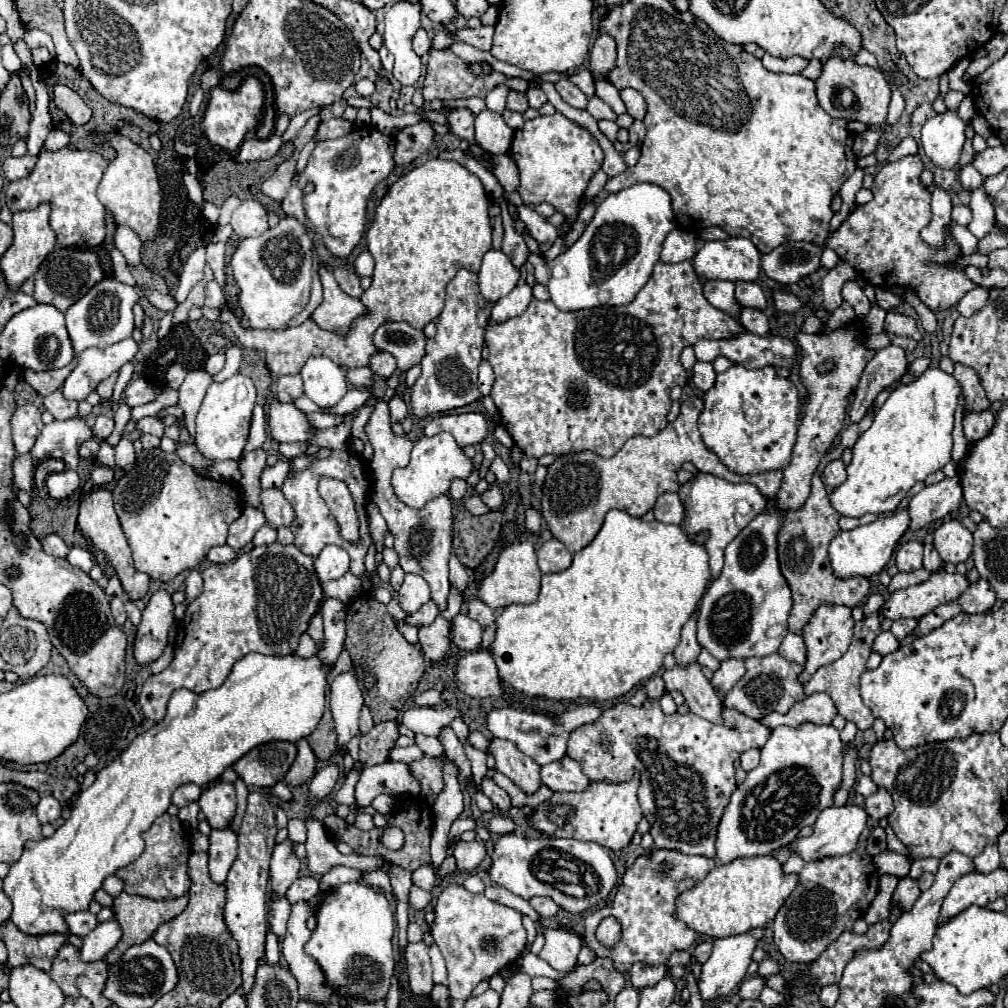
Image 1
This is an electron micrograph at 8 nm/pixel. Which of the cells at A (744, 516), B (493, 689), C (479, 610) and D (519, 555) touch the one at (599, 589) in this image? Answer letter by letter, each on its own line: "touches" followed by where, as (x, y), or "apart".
A: touches (703, 546)
B: touches (497, 670)
C: touches (495, 628)
D: touches (527, 603)

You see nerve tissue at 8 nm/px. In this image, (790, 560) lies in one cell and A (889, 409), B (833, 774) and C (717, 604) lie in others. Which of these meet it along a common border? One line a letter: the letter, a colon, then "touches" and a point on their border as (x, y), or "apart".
A: touches (832, 505)
B: apart
C: touches (782, 572)

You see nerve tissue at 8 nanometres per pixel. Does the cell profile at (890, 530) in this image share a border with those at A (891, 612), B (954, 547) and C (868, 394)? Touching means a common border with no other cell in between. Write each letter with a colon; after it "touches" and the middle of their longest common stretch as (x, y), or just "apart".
A: apart
B: apart
C: apart

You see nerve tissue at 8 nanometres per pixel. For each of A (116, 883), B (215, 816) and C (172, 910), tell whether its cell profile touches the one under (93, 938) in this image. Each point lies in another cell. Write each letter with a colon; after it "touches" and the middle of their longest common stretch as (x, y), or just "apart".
A: apart
B: apart
C: touches (118, 940)

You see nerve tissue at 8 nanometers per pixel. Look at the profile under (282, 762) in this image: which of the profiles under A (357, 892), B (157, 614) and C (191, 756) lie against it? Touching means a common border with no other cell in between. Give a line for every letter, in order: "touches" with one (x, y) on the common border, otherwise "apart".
A: apart
B: apart
C: touches (263, 743)

